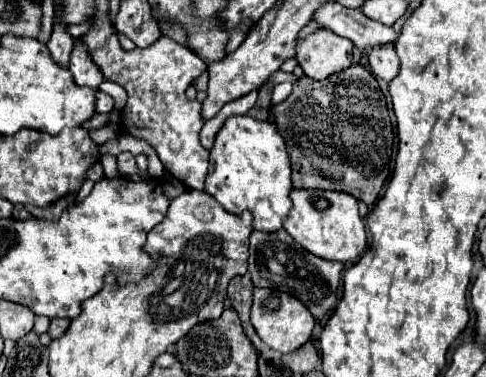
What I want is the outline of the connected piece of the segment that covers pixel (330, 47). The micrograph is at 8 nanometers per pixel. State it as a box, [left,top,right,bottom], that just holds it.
[297,29,353,79]

